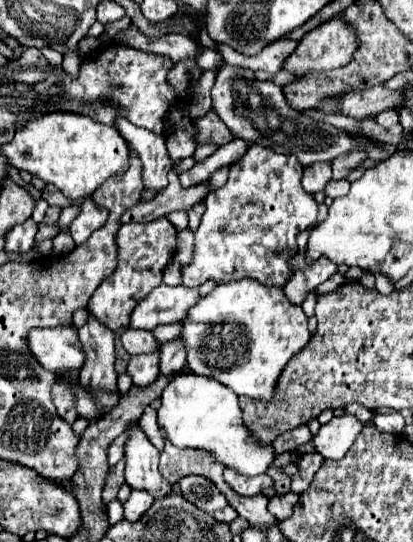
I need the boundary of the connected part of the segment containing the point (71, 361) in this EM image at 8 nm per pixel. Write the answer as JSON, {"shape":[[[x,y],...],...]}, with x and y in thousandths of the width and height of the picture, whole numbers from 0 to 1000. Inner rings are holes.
{"shape":[[[126,603],[73,611],[73,648],[131,688],[194,685],[208,670],[208,651],[179,603]]]}

